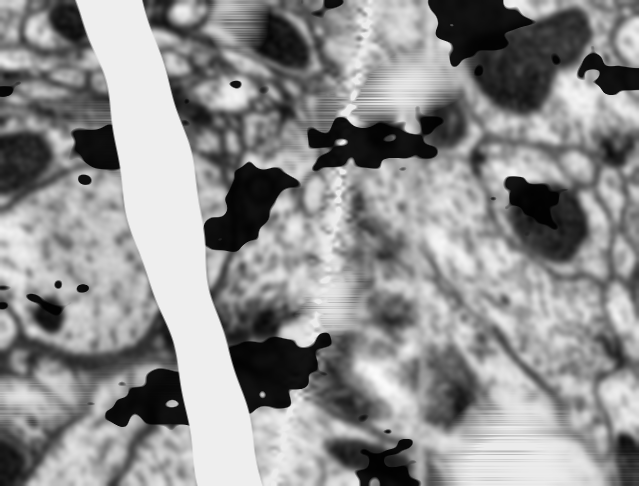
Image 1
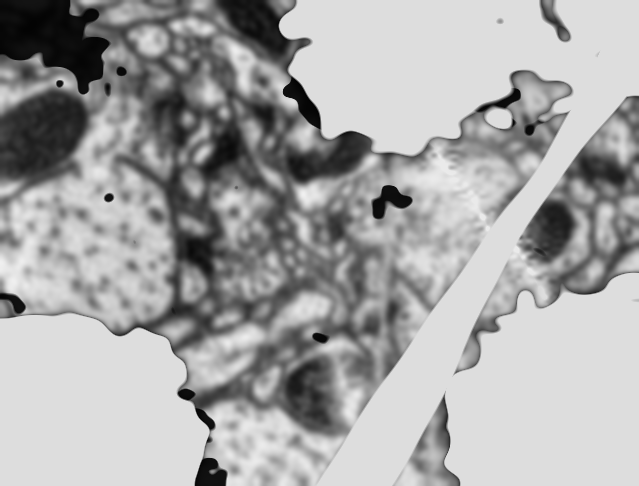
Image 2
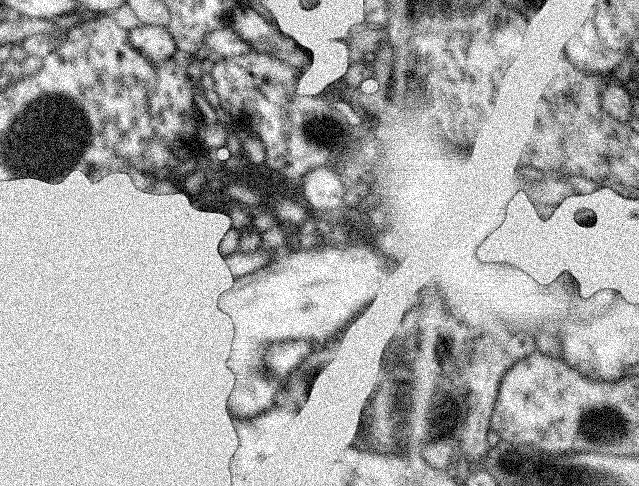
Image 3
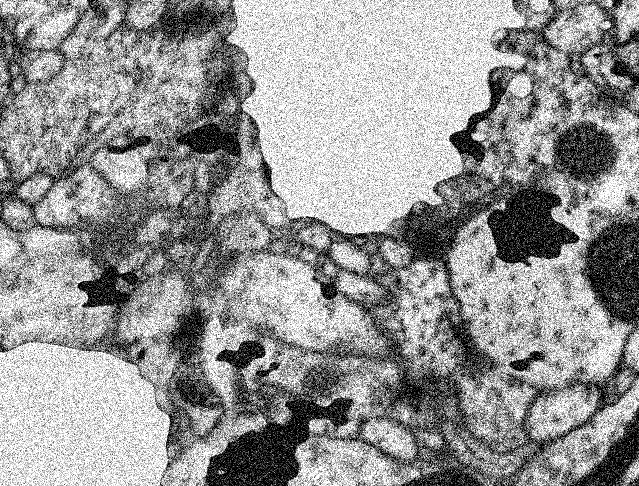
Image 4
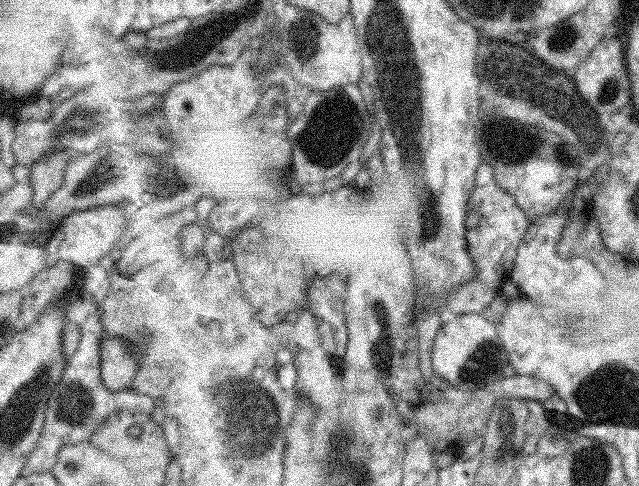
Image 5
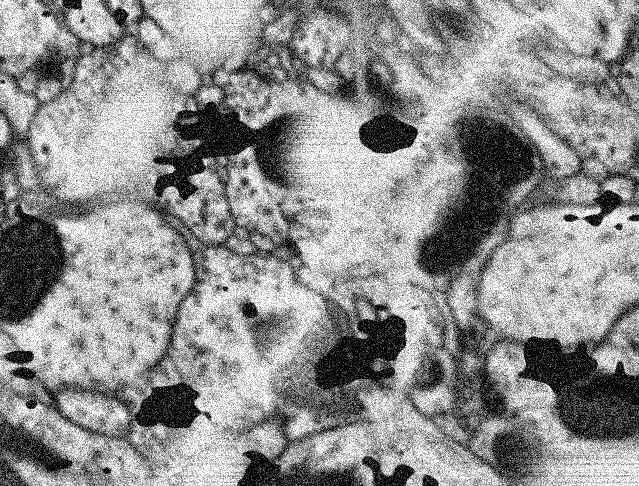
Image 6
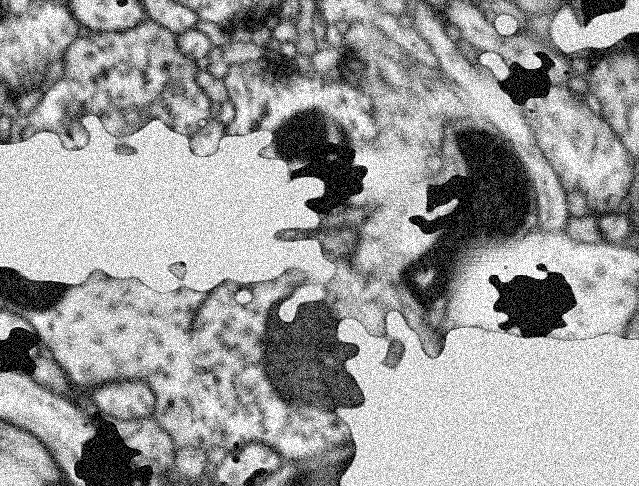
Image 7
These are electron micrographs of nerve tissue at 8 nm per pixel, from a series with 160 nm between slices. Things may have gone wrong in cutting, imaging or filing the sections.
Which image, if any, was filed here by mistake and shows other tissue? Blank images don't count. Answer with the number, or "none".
5

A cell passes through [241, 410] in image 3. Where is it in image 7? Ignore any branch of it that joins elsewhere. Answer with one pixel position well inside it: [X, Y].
[252, 463]

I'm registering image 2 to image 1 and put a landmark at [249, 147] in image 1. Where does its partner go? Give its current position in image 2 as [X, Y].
[200, 152]

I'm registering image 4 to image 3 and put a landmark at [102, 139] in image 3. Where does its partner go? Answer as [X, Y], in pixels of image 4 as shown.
[534, 154]

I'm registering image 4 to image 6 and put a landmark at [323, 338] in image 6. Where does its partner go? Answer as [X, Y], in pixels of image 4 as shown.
[329, 363]

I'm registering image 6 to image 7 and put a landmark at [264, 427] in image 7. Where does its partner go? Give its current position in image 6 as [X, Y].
[265, 430]

